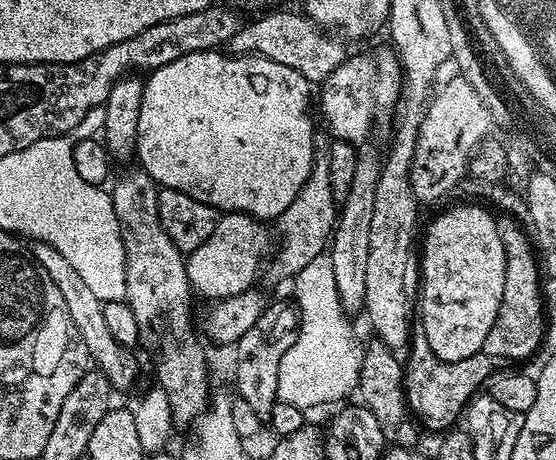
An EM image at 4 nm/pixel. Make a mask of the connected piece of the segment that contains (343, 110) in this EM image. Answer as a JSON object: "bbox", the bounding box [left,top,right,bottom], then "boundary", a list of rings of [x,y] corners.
{"bbox":[321,48,404,147],"boundary":[[[393,48],[378,49],[374,57],[370,53],[358,53],[347,56],[346,60],[328,75],[328,79],[321,82],[322,89],[322,117],[326,120],[326,125],[330,128],[329,136],[339,141],[347,141],[349,145],[358,147],[363,143],[369,142],[374,133],[374,124],[379,121],[386,125],[390,121],[390,116],[394,113],[394,108],[399,108],[404,78],[402,76],[402,65],[398,61],[398,55]]]}

